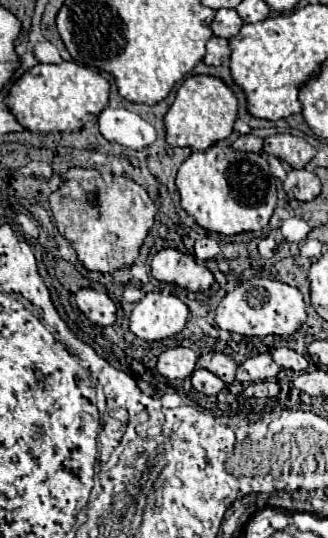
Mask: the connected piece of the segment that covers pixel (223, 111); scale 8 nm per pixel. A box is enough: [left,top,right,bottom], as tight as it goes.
[164,75,238,151]

